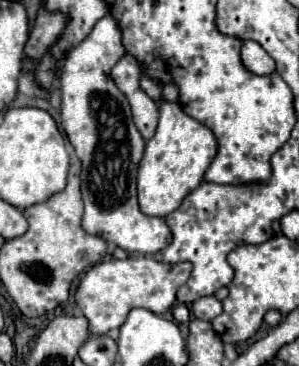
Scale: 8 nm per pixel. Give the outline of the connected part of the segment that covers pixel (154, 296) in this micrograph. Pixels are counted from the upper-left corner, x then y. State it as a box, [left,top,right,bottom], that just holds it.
[75,256,191,336]

